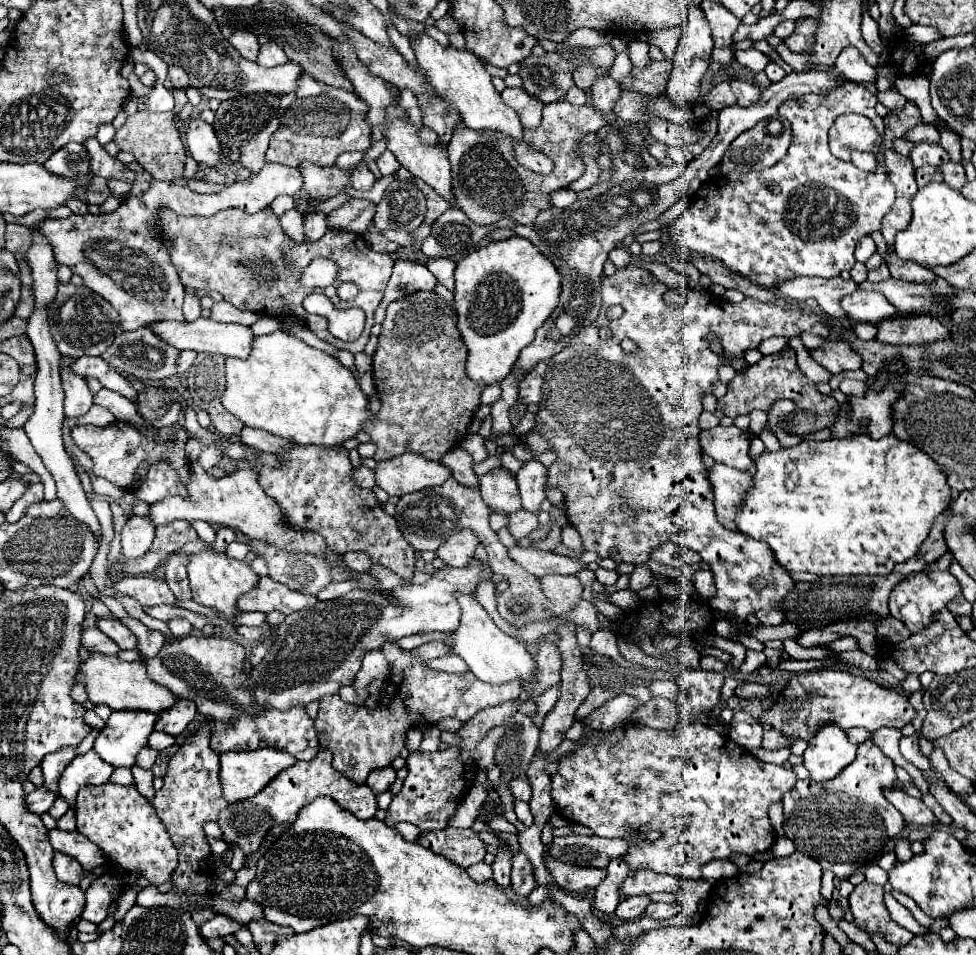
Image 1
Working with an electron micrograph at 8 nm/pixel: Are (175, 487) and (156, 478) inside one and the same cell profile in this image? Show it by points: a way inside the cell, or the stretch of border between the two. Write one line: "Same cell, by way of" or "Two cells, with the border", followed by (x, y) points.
Same cell, by way of (165, 483)

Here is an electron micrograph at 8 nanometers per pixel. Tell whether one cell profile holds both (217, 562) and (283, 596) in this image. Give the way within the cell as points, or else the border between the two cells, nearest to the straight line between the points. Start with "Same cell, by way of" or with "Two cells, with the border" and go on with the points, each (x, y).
Two cells, with the border (240, 612), (237, 609), (237, 599), (242, 594), (247, 594), (249, 591), (251, 591), (253, 587), (256, 587), (258, 576)

